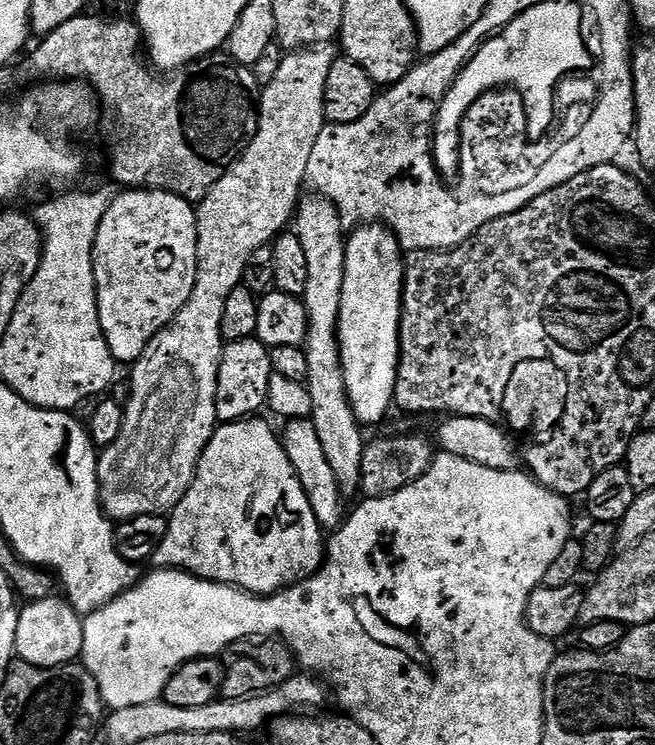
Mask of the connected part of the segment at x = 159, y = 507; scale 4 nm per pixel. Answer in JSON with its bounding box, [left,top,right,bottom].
[97,43,338,522]

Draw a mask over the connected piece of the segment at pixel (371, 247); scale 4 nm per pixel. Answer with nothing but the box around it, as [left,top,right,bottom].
[340,222,404,425]

